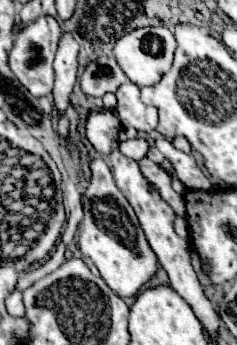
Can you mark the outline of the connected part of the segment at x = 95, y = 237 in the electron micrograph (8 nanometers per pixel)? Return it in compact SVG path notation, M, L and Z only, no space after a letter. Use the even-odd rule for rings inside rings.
M97 158L89 164L91 178L87 192L83 196L85 218L81 222L79 248L85 256L89 256L105 278L107 286L121 298L133 298L143 288L143 284L157 270L157 256L149 248L145 234L139 226L139 220L133 212L133 206L117 188L111 168L105 160Z

